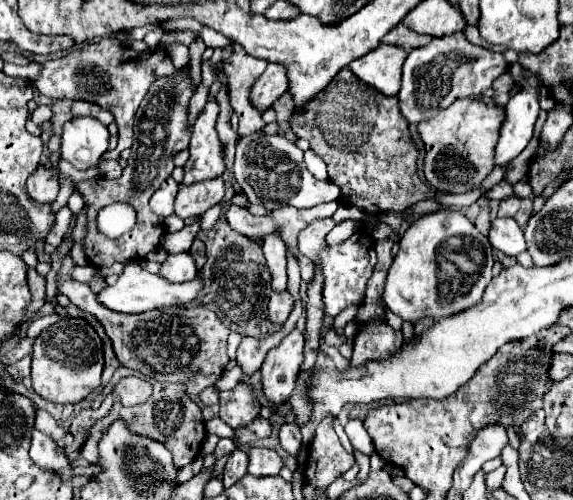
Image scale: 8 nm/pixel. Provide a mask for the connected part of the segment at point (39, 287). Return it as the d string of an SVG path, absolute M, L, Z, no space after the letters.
M29 270L29 290L33 294L33 300L29 304L29 308L25 309L25 322L33 319L43 304L45 304L45 278L39 276L35 270Z

